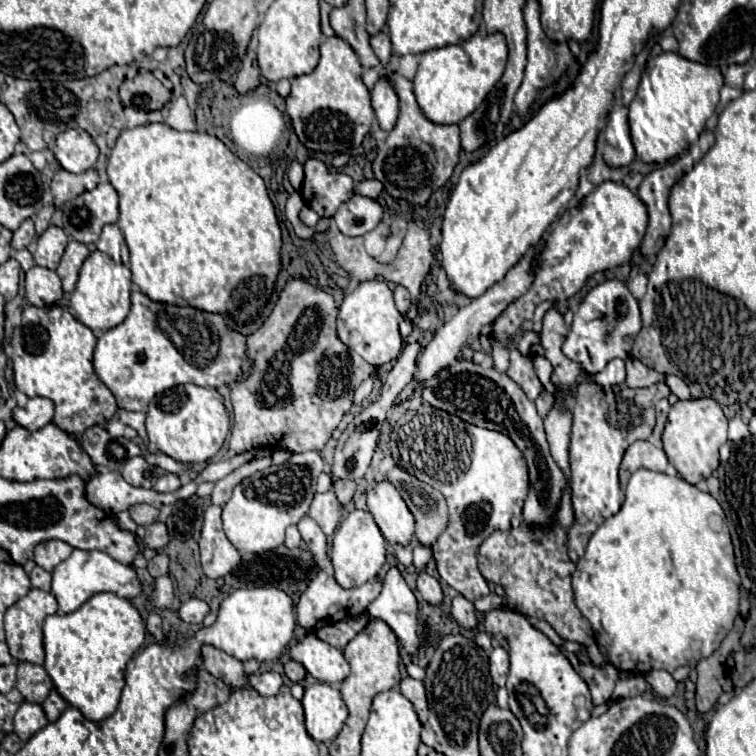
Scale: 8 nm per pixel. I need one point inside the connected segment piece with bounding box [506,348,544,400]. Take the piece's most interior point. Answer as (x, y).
(521, 370)

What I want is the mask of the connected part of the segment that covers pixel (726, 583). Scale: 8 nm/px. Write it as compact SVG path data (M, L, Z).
M669 461L666 472L652 472L652 470L640 468L630 476L630 482L626 486L626 500L624 500L620 512L610 516L608 520L604 520L604 524L592 534L592 538L586 546L586 554L578 560L576 566L578 568L572 574L572 588L574 588L578 610L590 622L598 644L608 650L610 664L622 672L632 672L632 674L648 674L650 670L674 672L678 666L686 666L686 664L694 666L702 658L708 658L720 646L720 642L732 630L734 618L738 614L740 576L736 572L734 548L724 510L710 494L700 492L696 486L692 486L684 478L680 478L677 470Z

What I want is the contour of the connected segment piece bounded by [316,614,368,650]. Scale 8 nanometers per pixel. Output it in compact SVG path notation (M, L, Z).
M358 616L356 620L342 620L340 624L330 624L328 628L320 628L316 632L316 636L328 644L332 644L334 648L342 650L360 630L364 630L368 624L368 616Z

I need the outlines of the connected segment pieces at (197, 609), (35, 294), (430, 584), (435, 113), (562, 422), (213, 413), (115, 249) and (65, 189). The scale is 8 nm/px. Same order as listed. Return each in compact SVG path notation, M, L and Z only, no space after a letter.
M190 598L186 602L182 602L182 606L178 608L178 616L180 620L188 622L188 624L202 624L204 616L208 614L208 604L202 602L202 600L196 600L196 598Z
M34 266L26 272L26 298L32 306L44 308L62 300L62 282L54 270Z
M424 570L418 574L418 592L422 594L424 600L430 604L440 604L442 602L442 588L440 582L432 576L428 576Z
M502 34L472 36L470 40L422 54L418 72L412 80L414 96L424 116L434 124L458 124L470 116L494 88L506 68L506 42Z
M556 404L550 410L550 414L544 420L548 444L552 450L552 456L556 464L564 470L568 478L568 444L570 444L570 426L572 426L572 414L566 410L560 410Z
M184 384L154 396L146 414L146 428L150 444L156 450L168 454L176 462L196 464L206 462L218 454L226 436L230 434L230 418L222 396L214 388Z
M106 224L102 234L100 234L100 246L104 248L104 252L116 262L122 262L122 246L124 246L124 236L120 232L120 228L116 224Z
M89 169L82 174L73 174L66 170L58 170L54 174L52 180L52 196L54 196L54 204L62 206L68 200L74 200L76 196L80 196L82 192L91 191L98 185L100 178L95 169Z

